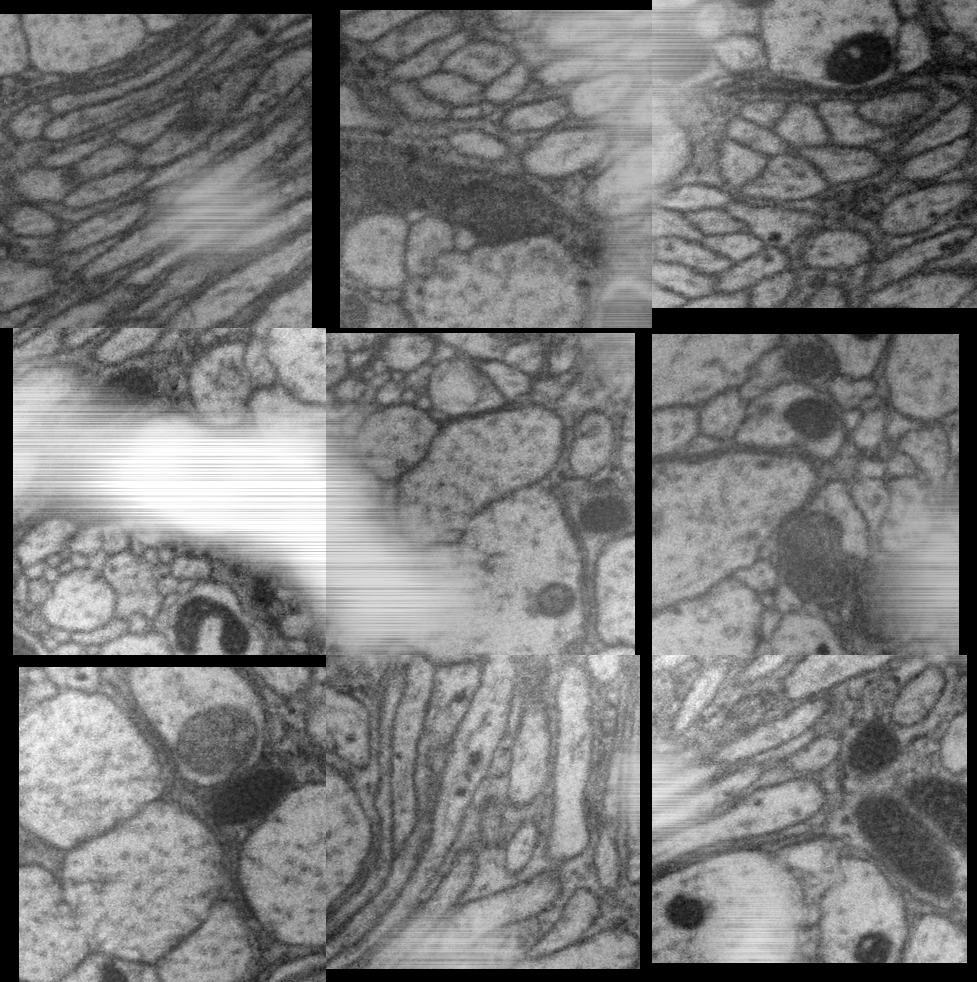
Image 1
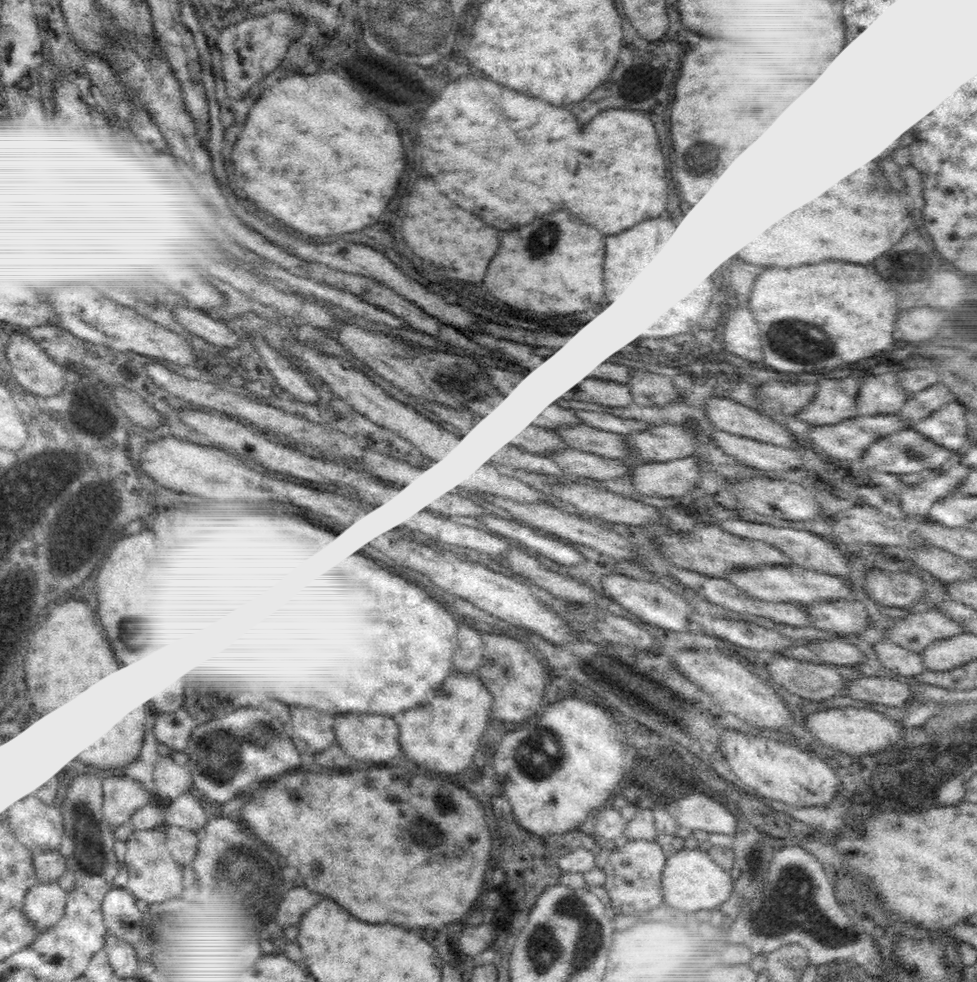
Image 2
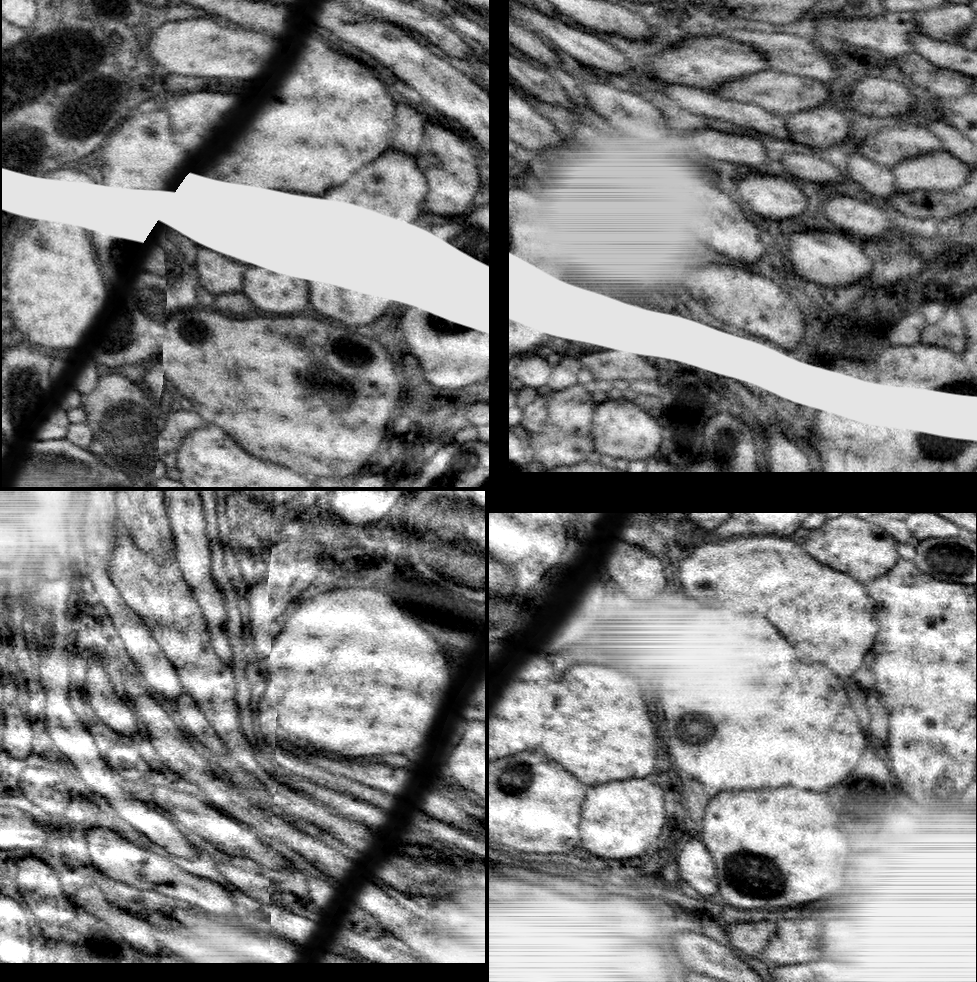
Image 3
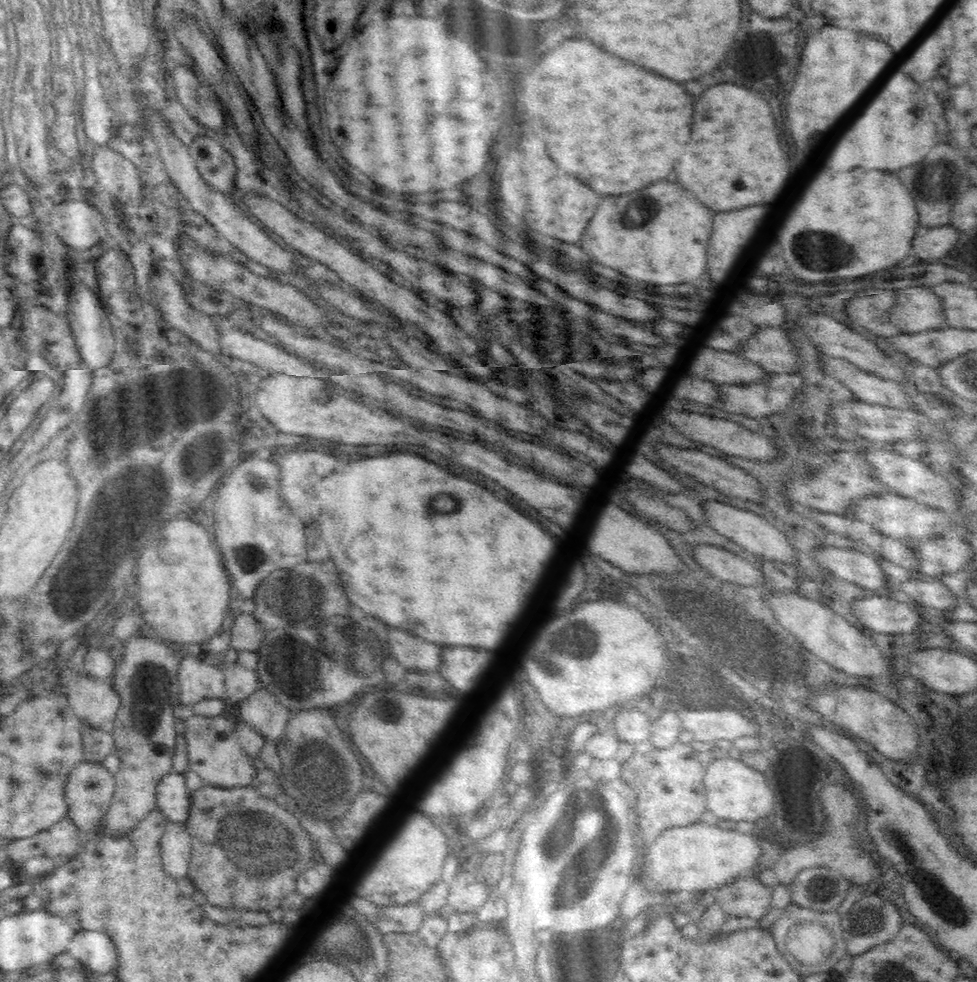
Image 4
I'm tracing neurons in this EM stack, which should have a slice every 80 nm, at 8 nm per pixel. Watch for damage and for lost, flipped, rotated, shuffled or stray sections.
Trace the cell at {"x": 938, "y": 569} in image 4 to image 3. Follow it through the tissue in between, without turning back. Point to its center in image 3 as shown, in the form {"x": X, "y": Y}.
{"x": 824, "y": 127}

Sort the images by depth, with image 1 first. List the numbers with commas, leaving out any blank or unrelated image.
1, 2, 3, 4

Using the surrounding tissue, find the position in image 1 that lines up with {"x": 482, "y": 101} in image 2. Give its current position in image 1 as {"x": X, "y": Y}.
{"x": 156, "y": 832}

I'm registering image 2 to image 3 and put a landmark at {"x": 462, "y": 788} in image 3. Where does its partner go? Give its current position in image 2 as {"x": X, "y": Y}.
{"x": 496, "y": 301}

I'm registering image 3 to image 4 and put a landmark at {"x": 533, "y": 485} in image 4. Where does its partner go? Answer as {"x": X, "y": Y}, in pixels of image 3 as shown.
{"x": 361, "y": 24}

